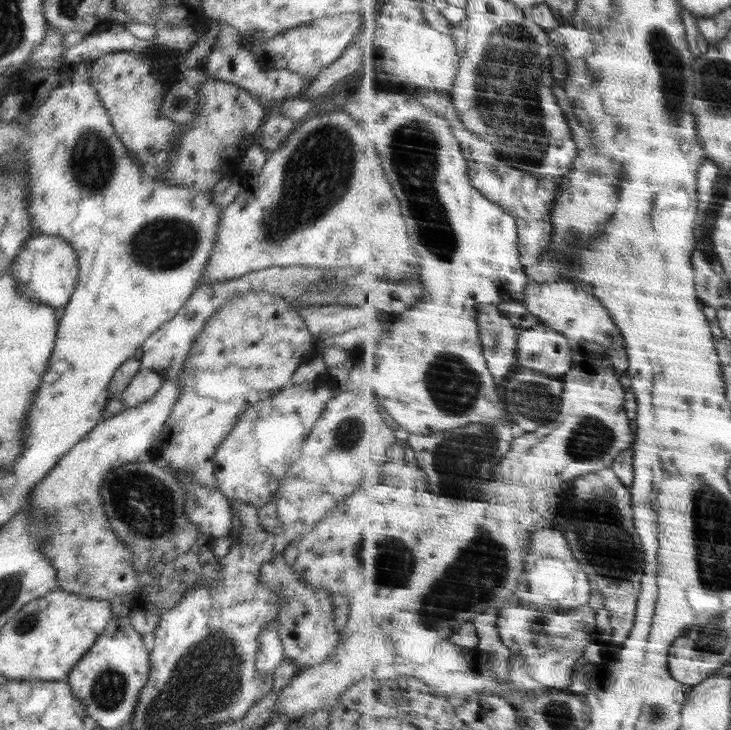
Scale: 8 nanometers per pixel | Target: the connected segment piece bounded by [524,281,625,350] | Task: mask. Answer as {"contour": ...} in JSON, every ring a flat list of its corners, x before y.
{"contour":[[533,281,525,290,524,303,529,308,529,312,539,317,544,324,566,333,566,336,572,340,572,344,588,340,588,342,600,342,606,348,618,348,618,350,624,348,625,335,606,305,593,293,574,282]]}

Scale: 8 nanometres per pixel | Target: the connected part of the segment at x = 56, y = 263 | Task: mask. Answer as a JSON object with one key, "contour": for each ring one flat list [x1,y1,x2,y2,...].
{"contour":[[35,233,21,246,21,251,11,262,8,271,15,276,19,292,25,298,37,300,52,308,65,307,79,281,77,254,70,243,59,236]]}

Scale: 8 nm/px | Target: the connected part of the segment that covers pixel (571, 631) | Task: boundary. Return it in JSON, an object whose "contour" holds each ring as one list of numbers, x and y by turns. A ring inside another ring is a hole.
{"contour":[[516,602,516,608,506,608,500,611,498,628,502,640,511,648,514,654,522,655,528,663,529,671,534,679,544,686,554,686,560,690,568,690,572,684,572,674,576,671,576,662,584,656,590,636,598,630,596,610,594,608,578,608,574,612,548,612,536,610,532,605],[542,658,550,660,544,662]]}

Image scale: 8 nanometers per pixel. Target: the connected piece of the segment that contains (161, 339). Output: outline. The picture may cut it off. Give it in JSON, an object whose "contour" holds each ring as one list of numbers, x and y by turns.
{"contour":[[264,269,249,272,240,278,234,278,222,282,202,281,198,288,192,293,192,296,182,305,182,308,176,313,173,319,165,322,155,330,149,338,142,343,142,358,136,360,134,358,126,360,116,372,112,382,108,386,108,399,121,399,122,392,128,388,128,384,132,382,134,376,140,369,148,369,154,371,162,377,163,381,174,381,179,377,186,355,196,340,196,337,201,334,206,321,224,304,230,297,245,293,250,289,261,291,264,284,260,282]]}

